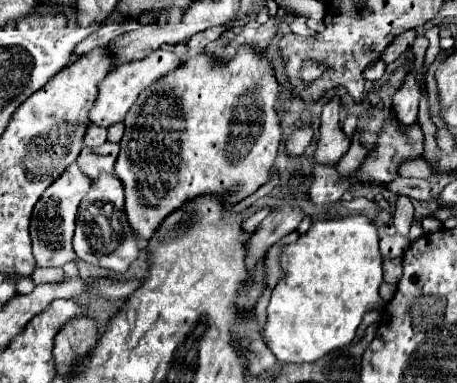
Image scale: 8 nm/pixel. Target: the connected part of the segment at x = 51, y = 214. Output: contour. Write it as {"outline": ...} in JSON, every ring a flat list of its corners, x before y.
{"outline":[[72,163,64,171,64,175,52,181,52,185,44,191,44,195,36,203,30,219,30,237,32,237,32,249,38,267,62,267,68,261,76,261,76,253,72,249,76,211,84,195,90,191,90,185,92,181,88,181,88,177,80,171,80,167]]}

